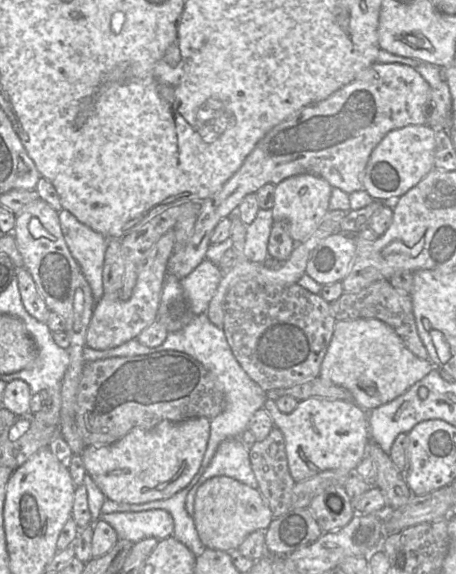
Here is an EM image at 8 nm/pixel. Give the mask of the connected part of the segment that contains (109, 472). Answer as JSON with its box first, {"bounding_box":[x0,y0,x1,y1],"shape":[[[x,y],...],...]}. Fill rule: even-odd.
{"bounding_box":[81,418,209,504],"shape":[[[207,418],[162,421],[150,430],[133,429],[115,443],[88,446],[81,456],[87,474],[106,499],[143,504],[168,499],[191,482],[201,466],[209,437]]]}

